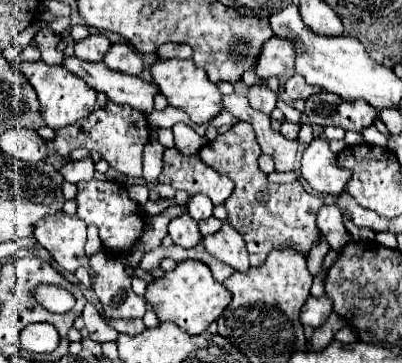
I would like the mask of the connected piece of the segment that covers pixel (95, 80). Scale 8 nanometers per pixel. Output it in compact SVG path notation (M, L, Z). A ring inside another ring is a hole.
M64 57L62 65L84 79L96 91L102 91L114 103L130 105L144 115L150 115L154 111L154 97L160 93L154 83L112 71L106 67L106 63L86 63L76 57Z

